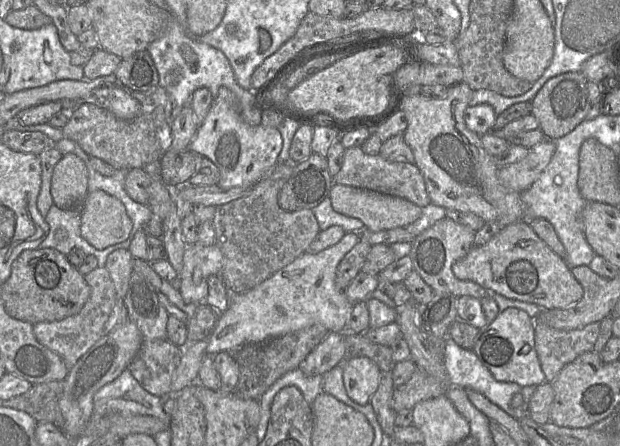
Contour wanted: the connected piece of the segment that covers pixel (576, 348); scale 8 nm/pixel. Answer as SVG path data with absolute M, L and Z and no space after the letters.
M535 320L535 350L546 381L552 382L567 364L593 350L599 331L600 323L561 330Z

